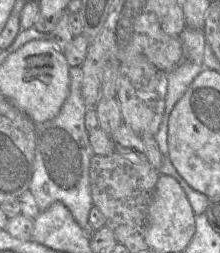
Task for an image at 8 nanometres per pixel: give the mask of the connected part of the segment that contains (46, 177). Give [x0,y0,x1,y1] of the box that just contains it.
[29,66,95,228]

